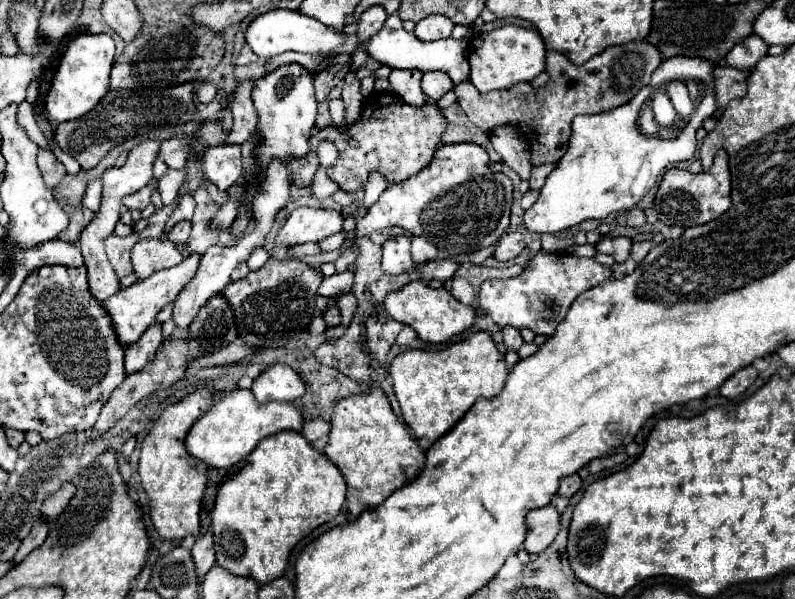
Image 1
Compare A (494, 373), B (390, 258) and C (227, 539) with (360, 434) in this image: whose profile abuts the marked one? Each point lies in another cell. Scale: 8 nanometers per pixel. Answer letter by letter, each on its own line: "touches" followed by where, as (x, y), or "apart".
A: touches (410, 431)
B: apart
C: touches (339, 472)

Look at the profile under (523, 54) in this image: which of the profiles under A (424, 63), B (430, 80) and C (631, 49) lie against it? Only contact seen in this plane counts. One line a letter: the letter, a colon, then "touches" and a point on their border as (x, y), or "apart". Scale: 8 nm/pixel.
A: touches (468, 60)
B: apart
C: touches (496, 89)

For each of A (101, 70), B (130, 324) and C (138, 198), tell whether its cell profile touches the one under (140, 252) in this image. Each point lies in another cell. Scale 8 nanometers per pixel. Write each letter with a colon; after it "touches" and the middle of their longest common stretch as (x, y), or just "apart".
A: apart
B: touches (160, 270)
C: apart

